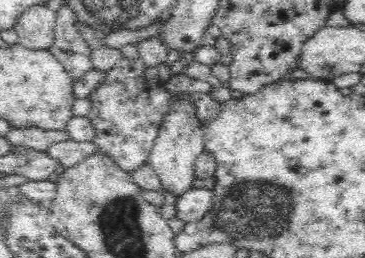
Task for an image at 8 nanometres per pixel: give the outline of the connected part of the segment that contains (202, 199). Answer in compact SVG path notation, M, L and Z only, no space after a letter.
M192 188L180 194L175 202L176 217L185 223L201 220L211 208L214 192L211 189Z

